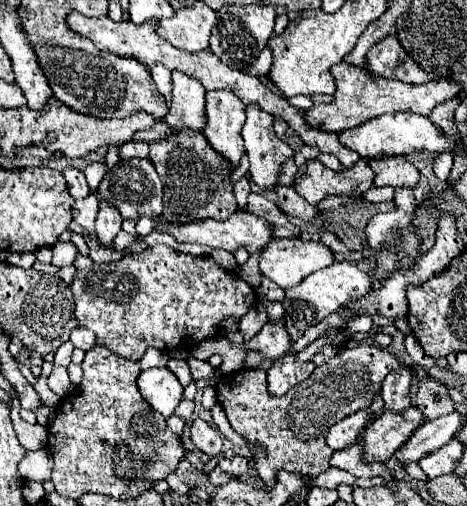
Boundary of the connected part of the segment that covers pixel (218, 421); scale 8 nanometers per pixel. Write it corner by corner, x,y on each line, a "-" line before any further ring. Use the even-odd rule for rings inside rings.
216,403
211,409
213,421
218,430
224,434
234,445
248,447
248,442
232,428
220,403

